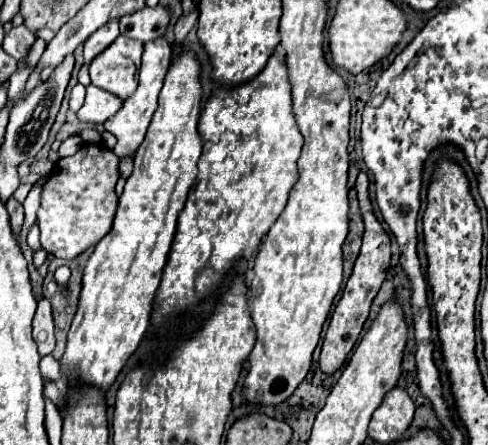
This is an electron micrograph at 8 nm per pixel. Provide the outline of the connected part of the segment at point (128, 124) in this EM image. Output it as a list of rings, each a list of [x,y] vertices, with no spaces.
[[[158,37],[154,41],[148,41],[144,45],[144,53],[142,53],[142,67],[140,67],[140,85],[136,89],[136,93],[132,95],[132,99],[126,99],[122,109],[114,115],[114,119],[108,119],[108,123],[104,123],[104,129],[110,131],[118,143],[114,147],[114,153],[120,157],[120,155],[128,155],[128,151],[136,151],[138,145],[142,143],[144,135],[146,135],[146,129],[150,125],[150,119],[158,107],[158,93],[162,89],[162,81],[168,73],[168,67],[170,67],[170,43],[164,39],[164,37]]]

